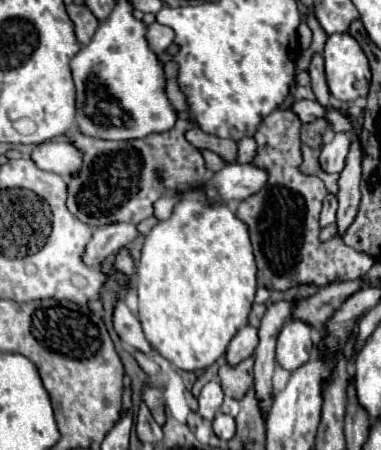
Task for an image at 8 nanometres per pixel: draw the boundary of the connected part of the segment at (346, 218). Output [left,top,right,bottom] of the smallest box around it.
[337,132,361,236]

